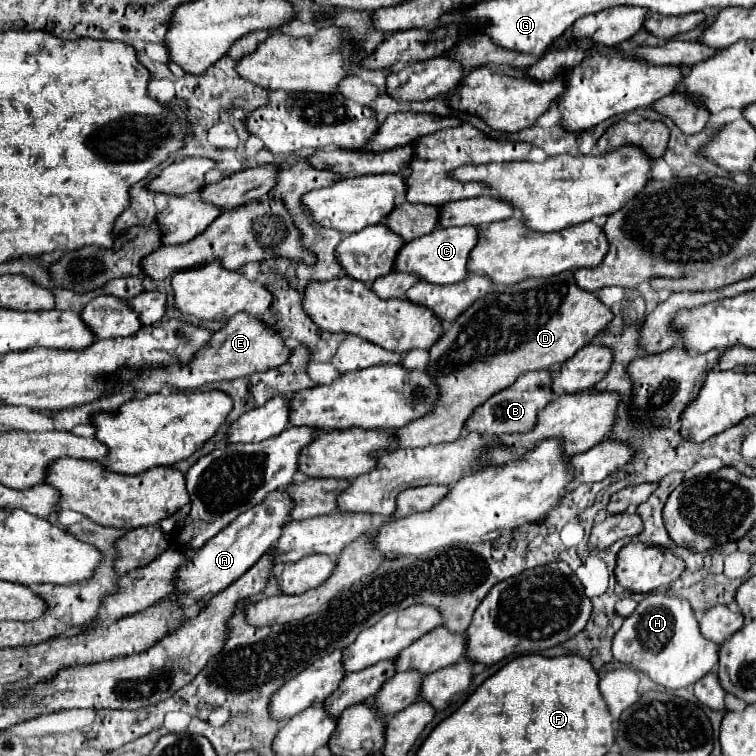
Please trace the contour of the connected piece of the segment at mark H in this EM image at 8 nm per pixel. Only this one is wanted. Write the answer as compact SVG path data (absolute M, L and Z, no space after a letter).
M650 594L636 606L632 616L628 616L614 634L612 654L620 664L644 672L652 682L664 688L686 688L718 664L718 644L700 634L690 604L664 594Z

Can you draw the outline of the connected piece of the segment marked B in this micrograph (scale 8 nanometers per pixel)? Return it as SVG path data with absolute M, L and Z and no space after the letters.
M540 370L540 372L528 372L522 374L512 386L496 392L492 398L488 398L466 422L466 430L476 430L482 434L498 436L498 434L524 434L534 430L538 422L538 412L544 410L552 400L554 400L554 390L552 390L552 372L550 370Z

